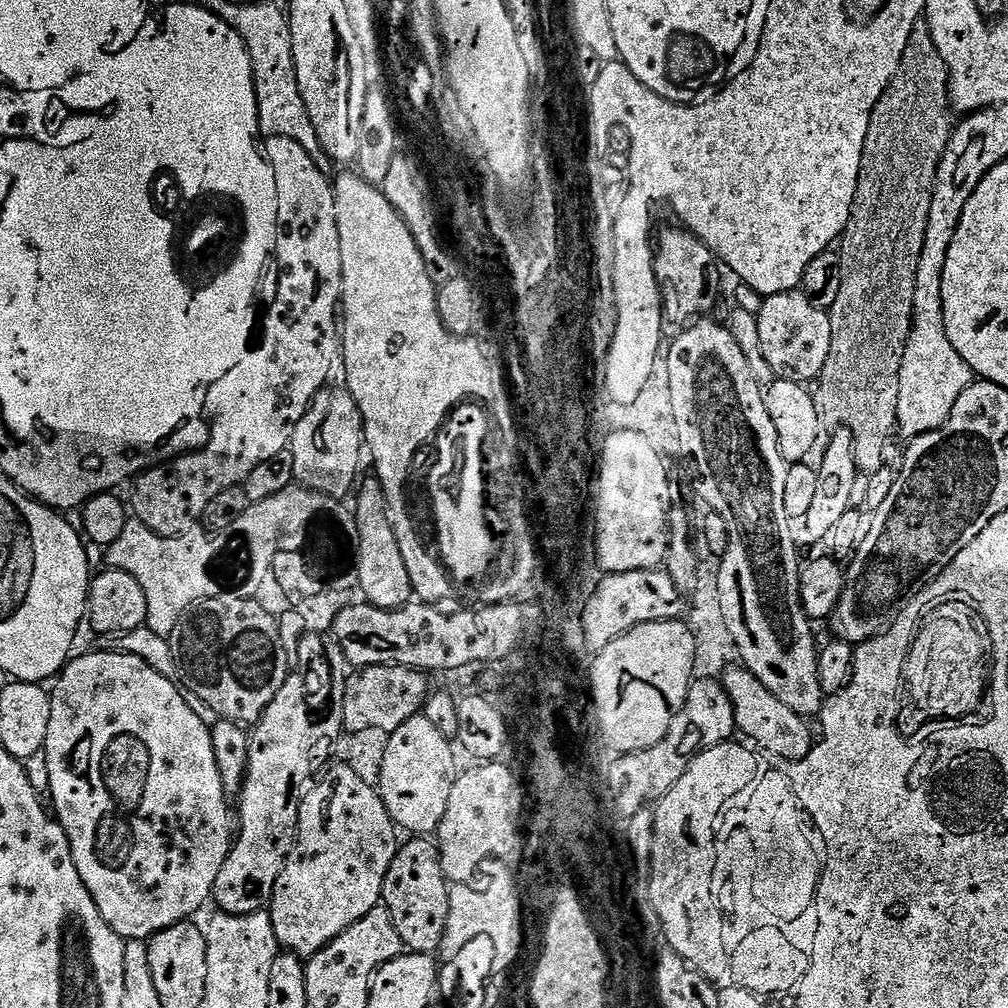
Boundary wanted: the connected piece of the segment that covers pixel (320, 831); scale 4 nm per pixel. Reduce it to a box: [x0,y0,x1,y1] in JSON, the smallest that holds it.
[270,762,398,958]

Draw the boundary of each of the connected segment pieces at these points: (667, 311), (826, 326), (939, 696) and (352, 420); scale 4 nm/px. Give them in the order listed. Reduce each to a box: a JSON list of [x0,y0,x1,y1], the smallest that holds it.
[[654,226,722,326],[754,291,832,386],[903,598,992,722],[290,387,366,498]]

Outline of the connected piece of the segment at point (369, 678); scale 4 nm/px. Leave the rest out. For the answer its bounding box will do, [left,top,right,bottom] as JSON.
[343,664,430,734]

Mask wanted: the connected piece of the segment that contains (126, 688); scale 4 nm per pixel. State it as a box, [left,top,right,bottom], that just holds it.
[44,650,234,942]

